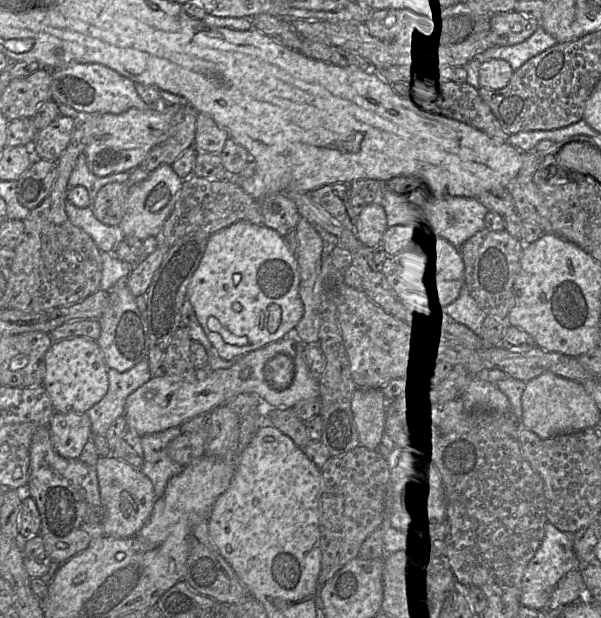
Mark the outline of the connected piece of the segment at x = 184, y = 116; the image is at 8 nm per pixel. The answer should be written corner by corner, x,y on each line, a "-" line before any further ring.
164,102
162,111
169,112
171,129
169,137
155,146
138,167
148,173
152,173
162,164
172,165
184,151
194,147
198,112
189,105
171,106

